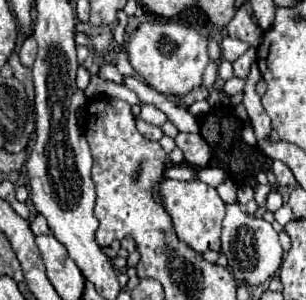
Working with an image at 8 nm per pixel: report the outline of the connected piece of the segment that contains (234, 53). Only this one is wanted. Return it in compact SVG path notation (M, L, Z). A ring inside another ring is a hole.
M225 37L225 39L221 41L221 53L223 53L223 59L227 59L227 61L231 61L231 63L233 63L237 57L241 57L247 49L249 49L249 45L243 43L243 41L239 41L239 39Z

